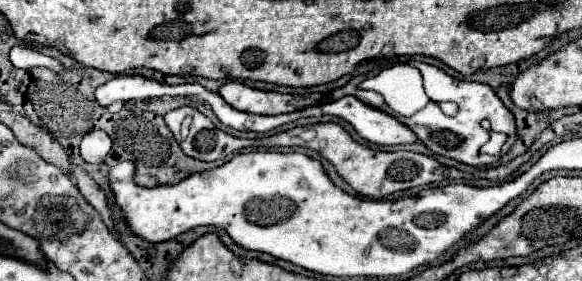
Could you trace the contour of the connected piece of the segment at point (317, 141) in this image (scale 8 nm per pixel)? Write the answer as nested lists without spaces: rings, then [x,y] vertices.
[[[316,123],[316,137],[306,143],[306,147],[316,149],[322,157],[326,157],[336,171],[344,177],[354,191],[370,197],[382,199],[396,191],[404,191],[418,185],[430,185],[442,181],[444,175],[440,173],[440,163],[428,155],[410,153],[410,151],[374,151],[362,143],[356,143],[348,131],[338,123]]]

